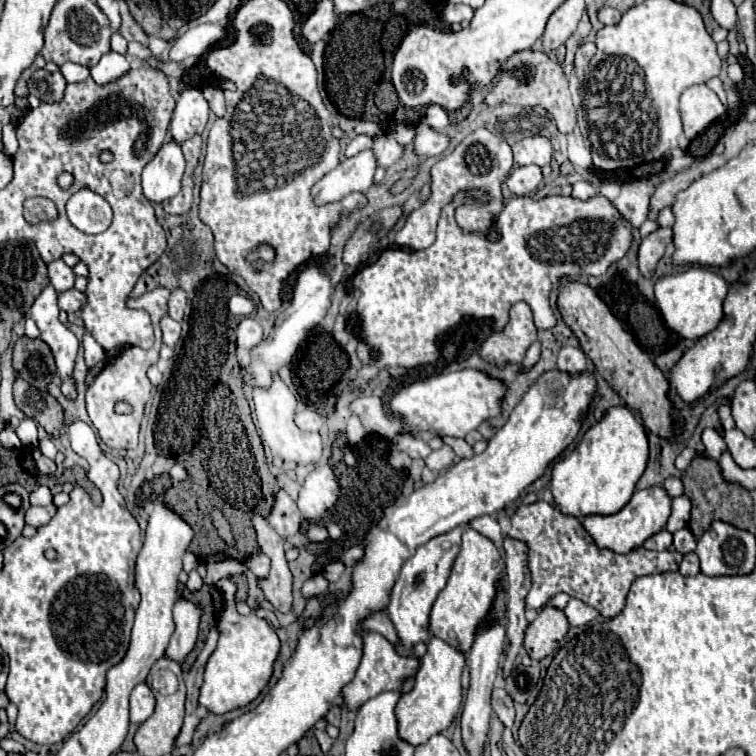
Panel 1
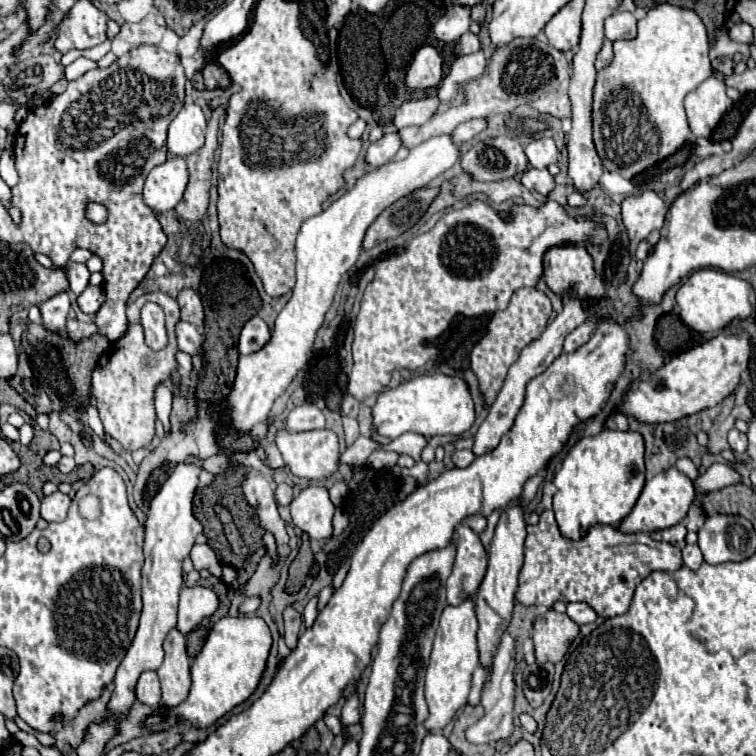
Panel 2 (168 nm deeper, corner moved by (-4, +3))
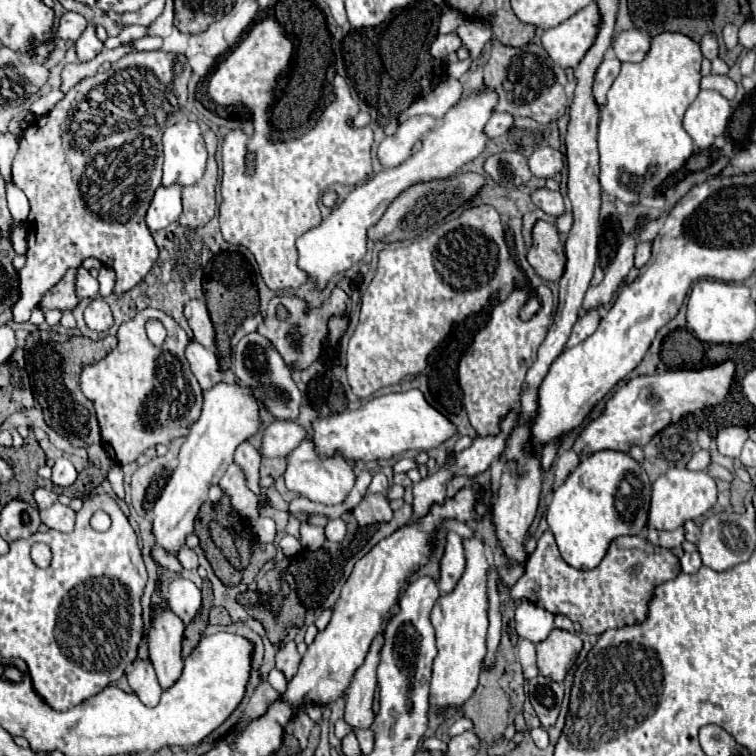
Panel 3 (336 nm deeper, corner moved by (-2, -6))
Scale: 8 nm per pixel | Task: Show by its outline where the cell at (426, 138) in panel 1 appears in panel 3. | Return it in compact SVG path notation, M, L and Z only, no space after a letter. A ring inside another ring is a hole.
M496 113L490 123L486 123L486 135L490 137L500 137L504 135L514 123L514 117L510 113Z

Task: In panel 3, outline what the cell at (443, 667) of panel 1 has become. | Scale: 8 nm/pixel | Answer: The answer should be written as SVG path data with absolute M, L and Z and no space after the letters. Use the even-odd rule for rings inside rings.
M476 535L462 539L466 569L456 587L440 595L430 613L430 621L436 629L438 655L434 659L432 683L430 683L430 705L444 711L448 705L462 705L476 689L480 667L486 655L486 631L488 631L488 569L484 541Z

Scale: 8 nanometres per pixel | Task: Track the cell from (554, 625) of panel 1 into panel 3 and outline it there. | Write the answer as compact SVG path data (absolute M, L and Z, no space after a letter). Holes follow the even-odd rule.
M554 629L546 641L536 645L536 651L540 675L562 683L582 651L582 639L572 631Z

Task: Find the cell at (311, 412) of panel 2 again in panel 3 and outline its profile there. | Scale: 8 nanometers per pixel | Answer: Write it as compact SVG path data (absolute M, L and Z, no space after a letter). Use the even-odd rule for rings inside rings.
M272 421L266 429L262 429L260 455L262 457L286 457L292 449L300 445L306 437L306 429L296 421Z

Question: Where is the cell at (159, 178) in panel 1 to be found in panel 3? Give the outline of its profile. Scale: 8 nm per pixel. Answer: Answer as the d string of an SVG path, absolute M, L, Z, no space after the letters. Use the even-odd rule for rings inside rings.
M158 187L146 213L148 229L150 231L166 229L170 223L178 221L180 213L182 213L180 187Z

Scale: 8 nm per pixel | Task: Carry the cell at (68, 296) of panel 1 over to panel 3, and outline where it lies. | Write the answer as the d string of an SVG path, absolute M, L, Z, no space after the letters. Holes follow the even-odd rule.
M96 297L84 311L84 319L86 325L96 331L96 333L106 333L112 325L114 325L114 317L112 311L108 307L108 303L104 301L104 297Z

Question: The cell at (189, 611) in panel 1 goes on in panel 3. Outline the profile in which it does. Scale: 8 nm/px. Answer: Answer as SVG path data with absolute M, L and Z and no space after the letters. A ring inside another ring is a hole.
M176 577L170 585L168 585L168 601L172 611L184 621L190 623L190 619L194 619L200 611L200 589L184 579L184 577Z

